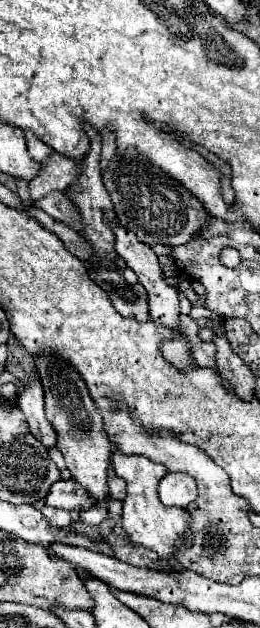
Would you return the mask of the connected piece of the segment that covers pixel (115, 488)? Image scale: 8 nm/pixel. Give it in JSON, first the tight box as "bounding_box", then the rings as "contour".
{"bounding_box":[107,466,125,500],"contour":[[[109,466],[107,474],[109,474],[109,490],[111,490],[111,498],[123,500],[123,498],[125,498],[125,482],[123,482],[123,478],[119,478],[119,476],[115,474],[113,466]]]}

